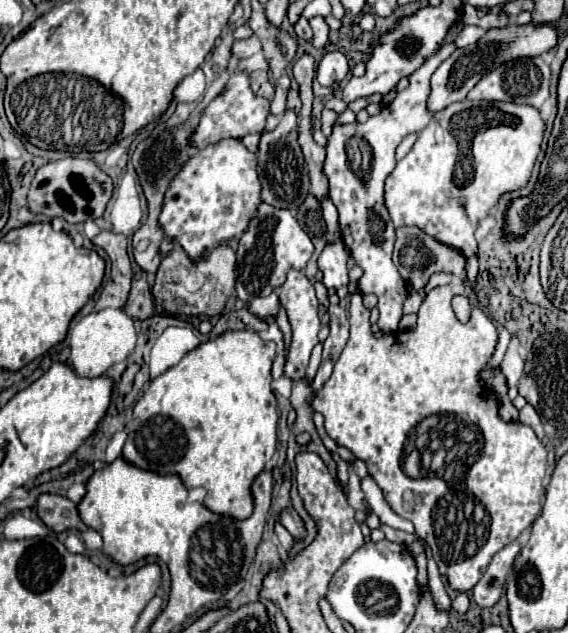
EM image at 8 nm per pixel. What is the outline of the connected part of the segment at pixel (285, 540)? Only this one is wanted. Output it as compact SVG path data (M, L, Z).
M280 521L276 522L274 526L274 531L278 536L278 539L281 545L289 551L292 546L294 545L294 538L293 536L284 528Z

